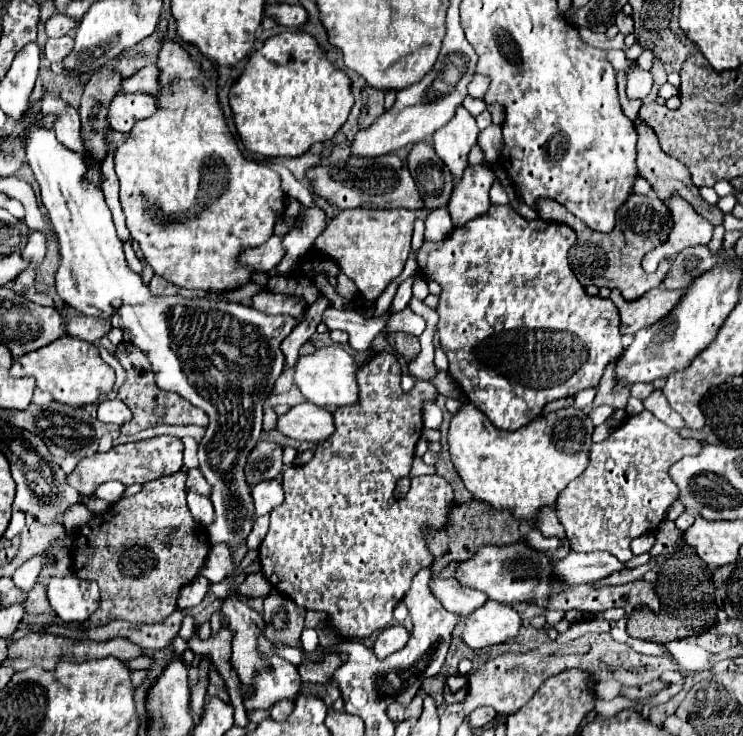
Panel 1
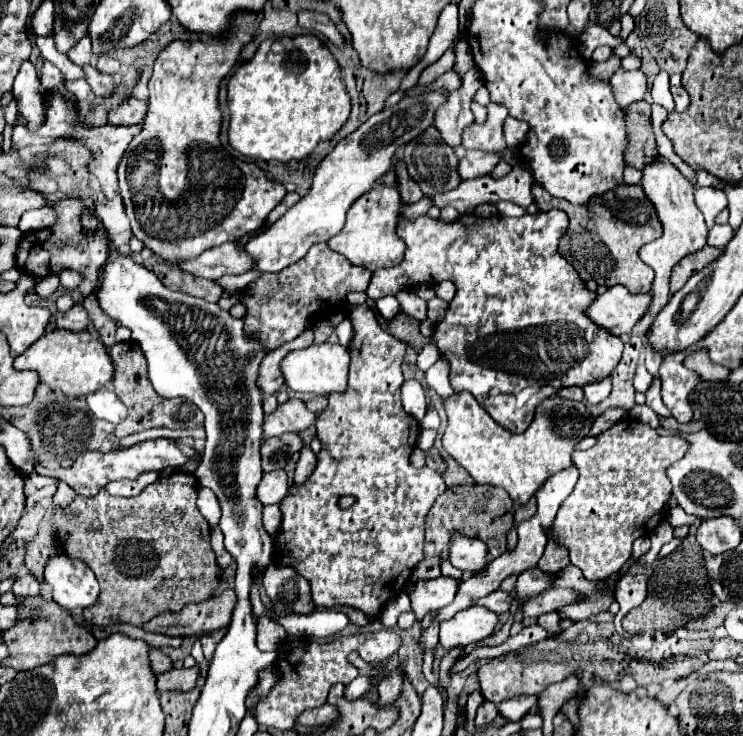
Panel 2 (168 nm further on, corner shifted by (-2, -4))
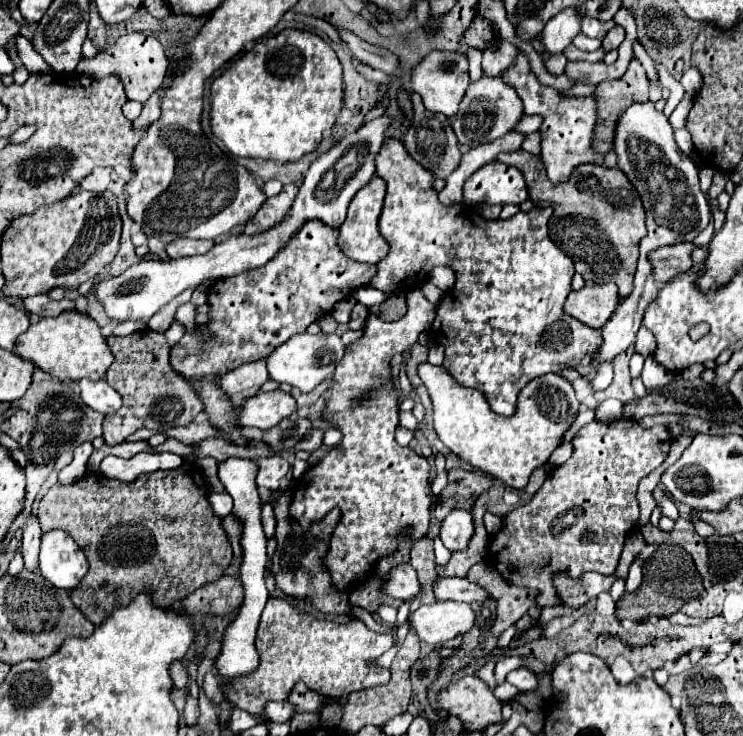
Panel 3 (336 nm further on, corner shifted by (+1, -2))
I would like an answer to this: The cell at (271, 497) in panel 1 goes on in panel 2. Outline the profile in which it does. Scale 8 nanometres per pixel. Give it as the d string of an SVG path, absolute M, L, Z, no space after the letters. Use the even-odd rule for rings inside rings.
M274 470L264 474L258 484L258 500L266 504L278 504L288 492L288 476L284 470Z

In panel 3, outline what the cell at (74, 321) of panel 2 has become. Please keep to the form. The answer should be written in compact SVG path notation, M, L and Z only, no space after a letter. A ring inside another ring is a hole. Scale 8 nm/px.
M37 294L31 298L25 298L25 308L29 314L39 318L55 318L63 312L69 312L75 308L75 300L63 298L63 300L51 300L47 294Z

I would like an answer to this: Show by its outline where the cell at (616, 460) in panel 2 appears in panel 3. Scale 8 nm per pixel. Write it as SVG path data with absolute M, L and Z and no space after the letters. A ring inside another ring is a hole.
M631 418L587 424L573 438L571 458L565 464L553 468L553 472L547 476L547 480L529 504L509 512L503 518L503 528L489 542L489 560L509 584L539 590L537 604L541 608L561 604L553 592L555 572L565 570L573 578L589 570L605 576L613 574L619 562L619 554L623 550L625 536L631 528L639 526L639 504L635 498L639 480L653 472L667 458L671 444L673 436L667 426L643 428Z

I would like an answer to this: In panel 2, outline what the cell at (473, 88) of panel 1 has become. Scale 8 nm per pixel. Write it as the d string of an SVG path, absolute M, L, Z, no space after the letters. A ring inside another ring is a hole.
M464 38L464 40L460 40L460 42L456 44L456 62L454 62L454 70L456 70L458 74L464 74L464 72L468 72L472 66L474 66L474 62L472 62L472 50L468 48L466 38Z

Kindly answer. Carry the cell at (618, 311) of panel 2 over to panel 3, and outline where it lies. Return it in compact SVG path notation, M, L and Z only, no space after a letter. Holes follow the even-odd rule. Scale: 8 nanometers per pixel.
M613 282L603 286L585 286L583 290L573 290L569 294L565 300L565 312L591 328L603 328L621 300L623 298Z

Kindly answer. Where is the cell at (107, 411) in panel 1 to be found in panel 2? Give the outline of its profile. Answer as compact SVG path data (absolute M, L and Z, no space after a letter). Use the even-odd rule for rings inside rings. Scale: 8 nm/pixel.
M110 388L92 392L86 396L86 400L88 400L90 410L96 414L96 418L108 420L112 424L120 424L128 414L126 406L120 402L120 398Z

